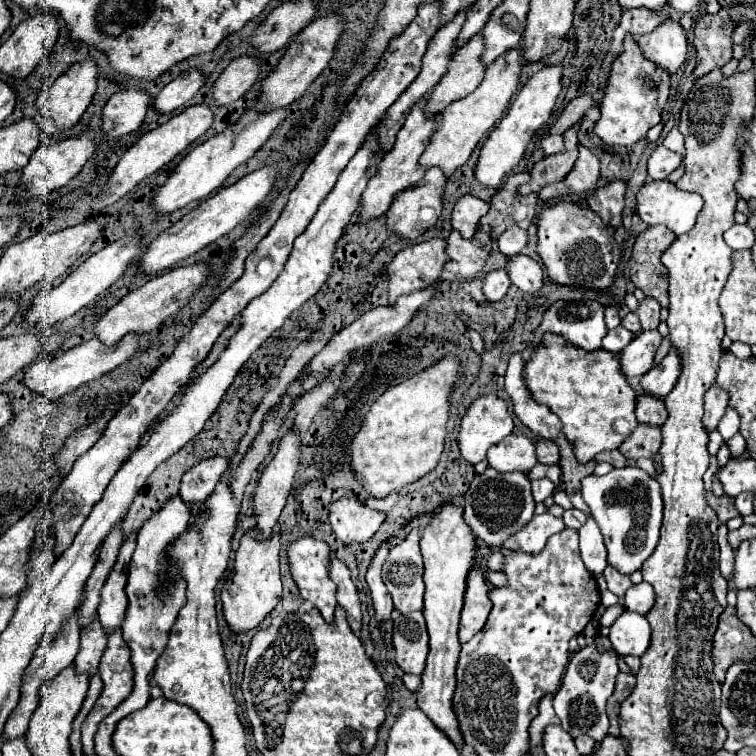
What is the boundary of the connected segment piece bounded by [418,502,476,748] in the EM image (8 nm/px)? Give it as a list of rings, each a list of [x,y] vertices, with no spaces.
[[[452,502],[442,504],[442,508],[434,514],[434,520],[422,530],[420,548],[424,556],[424,618],[430,634],[430,654],[426,662],[426,670],[422,672],[422,686],[418,690],[418,708],[454,740],[454,744],[462,746],[462,734],[458,732],[458,722],[454,720],[454,712],[450,712],[450,700],[456,684],[456,664],[460,654],[458,642],[458,620],[462,610],[462,596],[466,590],[466,572],[474,566],[476,560],[476,542],[470,526],[462,518],[462,508]]]

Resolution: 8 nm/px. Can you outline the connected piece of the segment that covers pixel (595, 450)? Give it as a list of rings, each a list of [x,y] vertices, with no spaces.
[[[546,334],[542,340],[542,346],[532,352],[532,358],[524,368],[524,380],[526,380],[534,400],[538,400],[540,404],[546,404],[554,414],[560,416],[566,438],[576,446],[574,454],[576,454],[578,462],[588,462],[600,452],[620,448],[620,444],[638,426],[636,412],[634,412],[636,392],[628,384],[626,376],[622,374],[620,360],[614,352],[606,352],[602,348],[594,350],[594,352],[586,352],[586,350],[570,344],[568,340],[562,340],[562,336]]]

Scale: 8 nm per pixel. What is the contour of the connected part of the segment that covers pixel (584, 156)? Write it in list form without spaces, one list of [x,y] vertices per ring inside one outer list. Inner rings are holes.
[[[584,146],[578,148],[580,156],[578,162],[574,164],[574,170],[566,176],[566,180],[558,184],[548,184],[538,192],[542,202],[554,202],[562,198],[564,194],[582,194],[582,192],[594,192],[598,186],[598,176],[600,176],[600,162],[598,158]]]

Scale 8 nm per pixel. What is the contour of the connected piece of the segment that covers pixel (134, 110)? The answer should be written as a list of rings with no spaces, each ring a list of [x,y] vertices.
[[[122,90],[114,94],[102,112],[104,138],[116,140],[118,136],[136,130],[150,108],[150,100],[152,96],[144,90]]]

